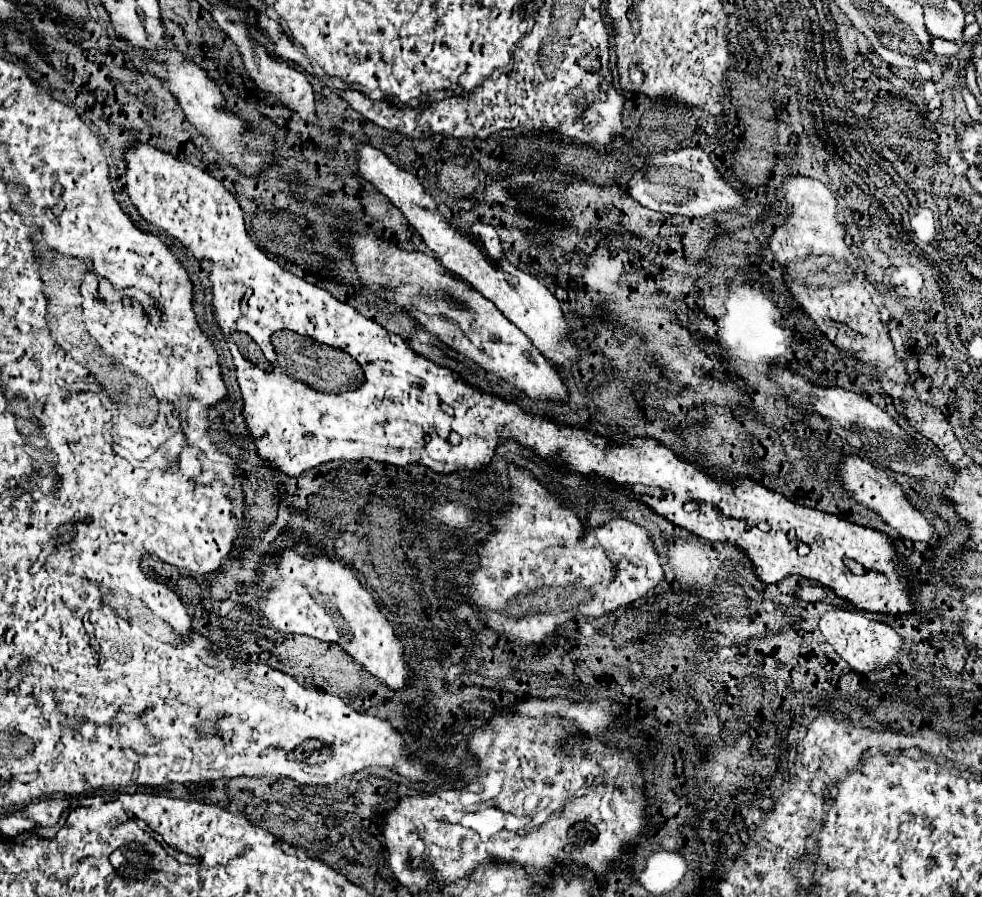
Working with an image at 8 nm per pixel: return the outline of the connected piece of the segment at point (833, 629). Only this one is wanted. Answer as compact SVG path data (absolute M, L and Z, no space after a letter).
M834 609L824 613L820 619L820 631L826 643L830 643L836 651L840 651L842 659L850 667L858 667L858 671L876 671L878 667L890 665L890 661L900 653L902 647L902 637L890 625L866 619L860 613L844 609Z

